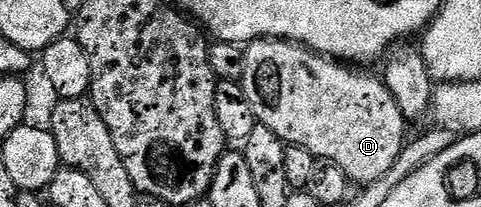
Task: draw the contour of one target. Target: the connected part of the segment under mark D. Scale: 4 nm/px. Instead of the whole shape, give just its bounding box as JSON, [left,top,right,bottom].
[241,40,405,186]

